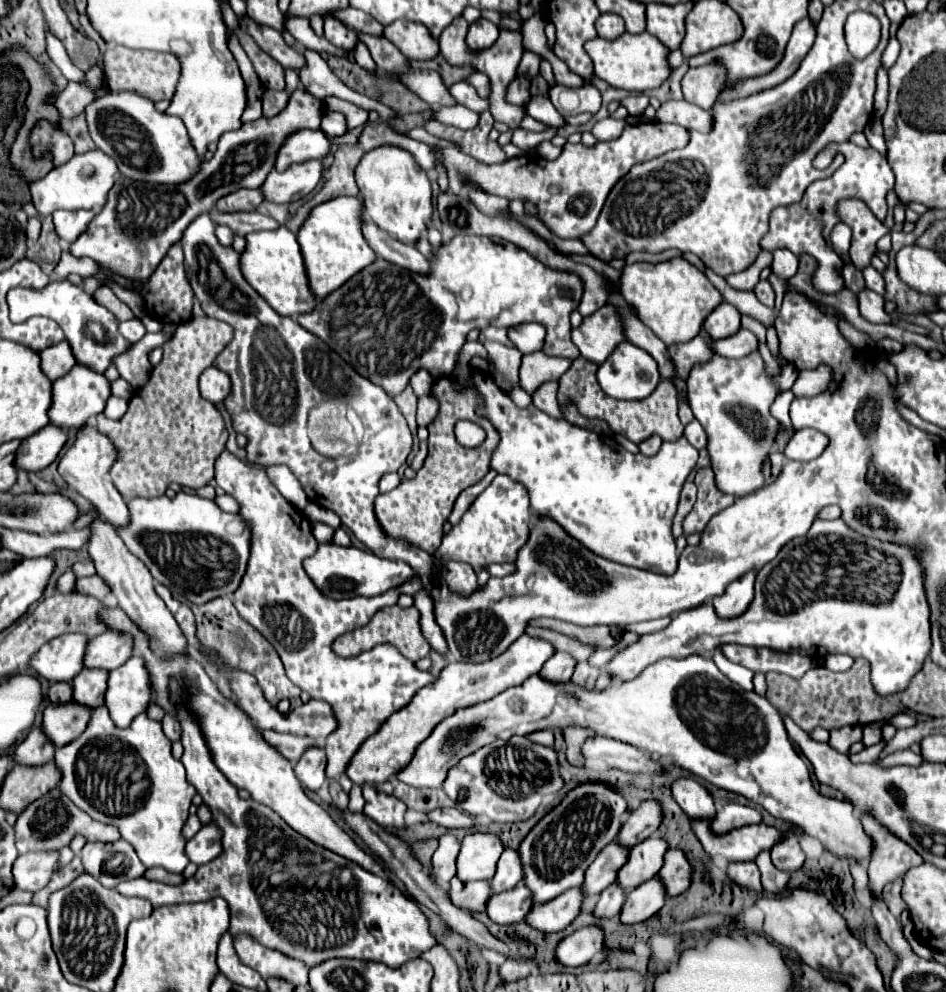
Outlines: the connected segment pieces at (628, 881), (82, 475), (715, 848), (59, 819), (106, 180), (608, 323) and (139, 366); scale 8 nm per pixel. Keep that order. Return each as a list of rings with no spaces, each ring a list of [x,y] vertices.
[[[652,836],[646,842],[630,848],[630,856],[620,868],[616,884],[620,884],[624,890],[632,890],[656,876],[656,872],[662,868],[662,856],[666,850],[668,844],[658,836]]]
[[[84,424],[78,430],[76,442],[72,444],[72,448],[68,448],[64,458],[60,458],[58,472],[72,488],[76,488],[86,500],[90,500],[96,506],[96,510],[110,524],[114,524],[116,528],[124,528],[124,524],[128,524],[128,520],[130,520],[130,512],[128,512],[124,498],[120,496],[116,486],[112,484],[112,480],[108,478],[108,472],[116,460],[118,460],[118,452],[116,452],[116,446],[112,444],[112,440],[108,440],[102,432],[98,432],[96,426]]]
[[[692,820],[692,828],[698,840],[702,842],[706,854],[724,856],[730,862],[756,860],[760,852],[772,850],[772,844],[784,838],[784,832],[780,832],[776,826],[764,826],[764,824],[742,826],[724,836],[714,838],[708,824],[710,820]]]
[[[52,788],[52,792],[46,792],[44,796],[28,804],[28,808],[18,816],[14,830],[16,830],[16,848],[20,854],[56,852],[68,846],[76,834],[84,836],[88,842],[116,842],[120,838],[120,832],[116,826],[90,820],[90,816],[84,810],[76,808],[76,804],[68,800],[68,796],[60,792],[60,788]]]
[[[90,150],[86,154],[76,154],[72,160],[68,160],[66,164],[52,168],[42,180],[30,184],[30,192],[32,192],[32,204],[38,210],[38,216],[44,218],[60,208],[64,210],[94,210],[100,212],[106,204],[106,194],[112,188],[114,180],[116,180],[118,168],[114,164],[114,160],[100,152],[100,150]]]
[[[612,305],[585,317],[582,324],[572,330],[572,342],[578,346],[580,354],[594,364],[602,364],[621,341],[626,341],[622,322]]]
[[[164,326],[164,330],[158,334],[146,334],[140,342],[132,344],[128,352],[116,356],[112,366],[120,372],[120,378],[130,382],[136,390],[142,388],[146,384],[146,380],[150,378],[148,354],[152,352],[152,348],[162,346],[166,342],[166,334],[172,334],[174,328],[176,326]]]

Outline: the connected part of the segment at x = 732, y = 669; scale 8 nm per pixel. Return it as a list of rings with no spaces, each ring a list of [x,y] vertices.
[[[718,646],[718,648],[714,650],[714,656],[712,656],[712,658],[714,658],[718,670],[720,670],[724,676],[728,676],[734,684],[738,684],[738,686],[744,688],[744,690],[754,690],[754,686],[752,686],[752,676],[754,676],[754,672],[738,666],[738,664],[732,664],[732,662],[722,654],[722,646]]]

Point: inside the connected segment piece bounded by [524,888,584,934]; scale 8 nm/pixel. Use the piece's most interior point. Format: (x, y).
(555, 915)

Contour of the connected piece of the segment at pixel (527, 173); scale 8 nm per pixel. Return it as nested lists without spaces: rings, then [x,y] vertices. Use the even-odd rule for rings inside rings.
[[[642,120],[638,124],[626,125],[622,136],[608,142],[596,142],[594,146],[566,142],[562,154],[554,162],[548,162],[538,154],[524,154],[502,164],[484,166],[472,160],[472,156],[464,156],[458,148],[442,148],[442,160],[448,168],[450,190],[454,194],[466,196],[466,188],[460,180],[470,178],[476,186],[486,188],[490,194],[536,204],[540,220],[558,238],[582,238],[594,228],[604,200],[620,176],[626,176],[630,168],[640,162],[648,162],[664,152],[684,148],[686,144],[688,128],[664,124],[660,120]]]

